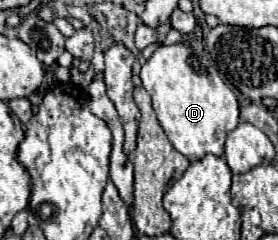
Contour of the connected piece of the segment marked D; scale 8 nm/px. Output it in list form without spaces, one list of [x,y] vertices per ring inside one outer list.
[[[162,44],[142,66],[140,78],[152,98],[160,126],[178,152],[190,162],[196,162],[206,154],[224,154],[226,134],[238,126],[238,98],[228,86],[214,84],[208,76],[206,60],[198,56],[190,44]]]

